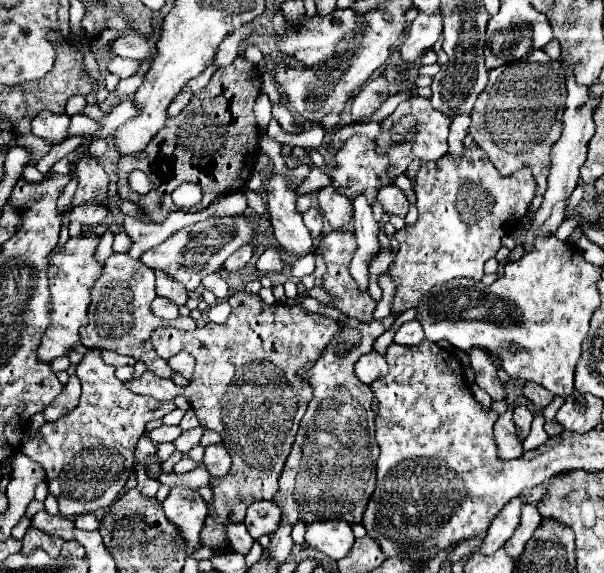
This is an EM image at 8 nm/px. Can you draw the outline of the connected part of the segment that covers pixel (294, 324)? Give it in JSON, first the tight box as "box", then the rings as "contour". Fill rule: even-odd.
{"box":[124,291,339,553],"contour":[[[245,291],[235,293],[229,299],[229,305],[231,305],[231,315],[225,325],[207,323],[205,327],[189,331],[189,333],[179,331],[175,327],[155,329],[151,339],[153,339],[153,347],[159,349],[159,357],[168,360],[183,349],[195,357],[195,373],[189,385],[175,385],[173,381],[159,379],[149,371],[145,371],[145,375],[139,379],[124,382],[132,392],[151,396],[158,401],[173,400],[178,395],[187,397],[201,427],[217,431],[223,439],[223,445],[227,445],[227,451],[233,457],[233,465],[225,477],[209,481],[209,487],[213,491],[213,501],[209,505],[209,515],[205,519],[203,533],[201,533],[201,545],[213,549],[215,553],[223,553],[231,549],[229,539],[227,539],[229,523],[243,523],[245,511],[251,503],[263,501],[263,499],[271,501],[273,495],[277,493],[279,489],[277,481],[289,457],[295,433],[299,429],[299,421],[305,415],[307,403],[313,397],[311,387],[299,377],[299,369],[309,369],[327,347],[327,341],[331,341],[331,337],[339,333],[339,325],[333,319],[323,317],[319,313],[311,313],[301,305],[293,305],[293,307],[285,303],[263,305],[257,295],[247,295]]]}

